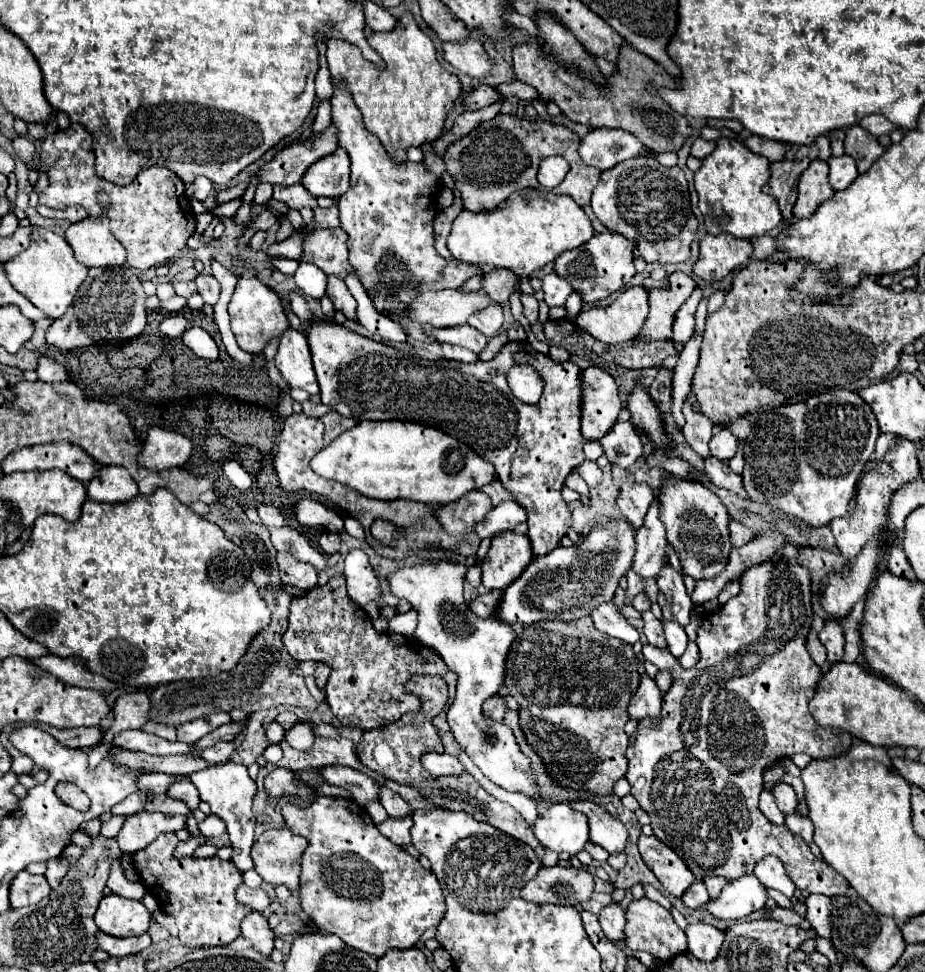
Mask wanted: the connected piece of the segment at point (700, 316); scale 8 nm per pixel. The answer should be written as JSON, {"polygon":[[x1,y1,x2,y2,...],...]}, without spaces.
{"polygon":[[704,298,702,302,700,302,700,306,698,306,698,310,696,310,696,334,702,334,704,332,704,322,706,322,706,316,708,316,708,312,706,312,706,304,708,304,708,300]]}

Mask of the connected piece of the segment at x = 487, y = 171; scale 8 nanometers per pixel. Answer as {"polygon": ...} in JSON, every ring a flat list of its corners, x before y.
{"polygon":[[498,114,494,120,482,122,466,138,448,146,444,154,444,164,460,190,462,206,470,212,486,212,496,208,506,196,522,188,540,188,536,180,538,166,548,156,562,156,568,160,570,170,560,186,554,188,556,194,568,194,576,204,586,206,590,202,592,190,600,180,598,168,590,168,582,162,578,154,580,138,564,126,552,122,530,122,512,114]]}

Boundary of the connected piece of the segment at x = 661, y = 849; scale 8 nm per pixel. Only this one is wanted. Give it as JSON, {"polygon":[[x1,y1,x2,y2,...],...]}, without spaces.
{"polygon":[[642,834,638,838,638,850,648,868,672,896,682,896,686,888,696,880,694,876,690,876,690,870,680,860,680,856,672,852,664,842,660,842,656,836]]}

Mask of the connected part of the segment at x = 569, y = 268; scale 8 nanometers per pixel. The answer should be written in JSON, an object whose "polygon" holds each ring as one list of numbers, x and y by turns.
{"polygon":[[608,232,596,234,594,240,590,240,590,244,584,244,582,248,574,248,574,252,564,252,562,256,558,256,558,260,554,260,554,272,562,276,572,286,572,290,582,296,582,302,592,304,608,298,612,292,622,290,630,284,630,280,636,274,632,260,634,246,630,244,630,240]]}

